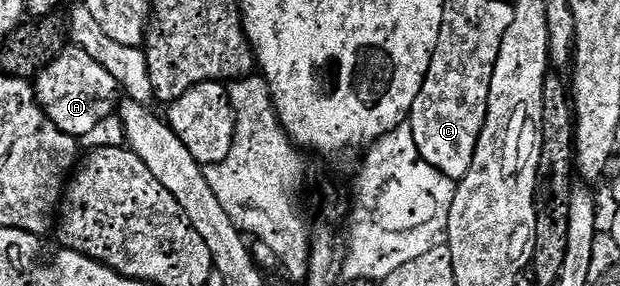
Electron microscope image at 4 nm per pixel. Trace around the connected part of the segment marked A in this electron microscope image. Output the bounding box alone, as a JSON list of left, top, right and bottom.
[36,47,120,139]

